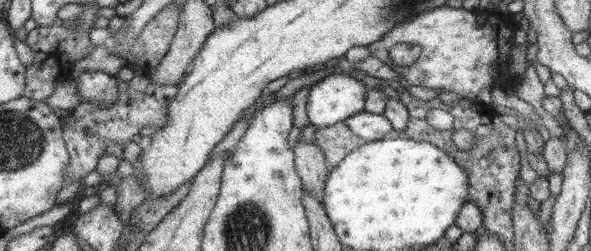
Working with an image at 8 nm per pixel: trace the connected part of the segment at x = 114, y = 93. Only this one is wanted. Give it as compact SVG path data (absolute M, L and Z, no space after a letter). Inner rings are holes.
M92 69L85 70L78 77L77 92L80 103L100 102L100 104L112 104L120 98L115 78L105 72Z

